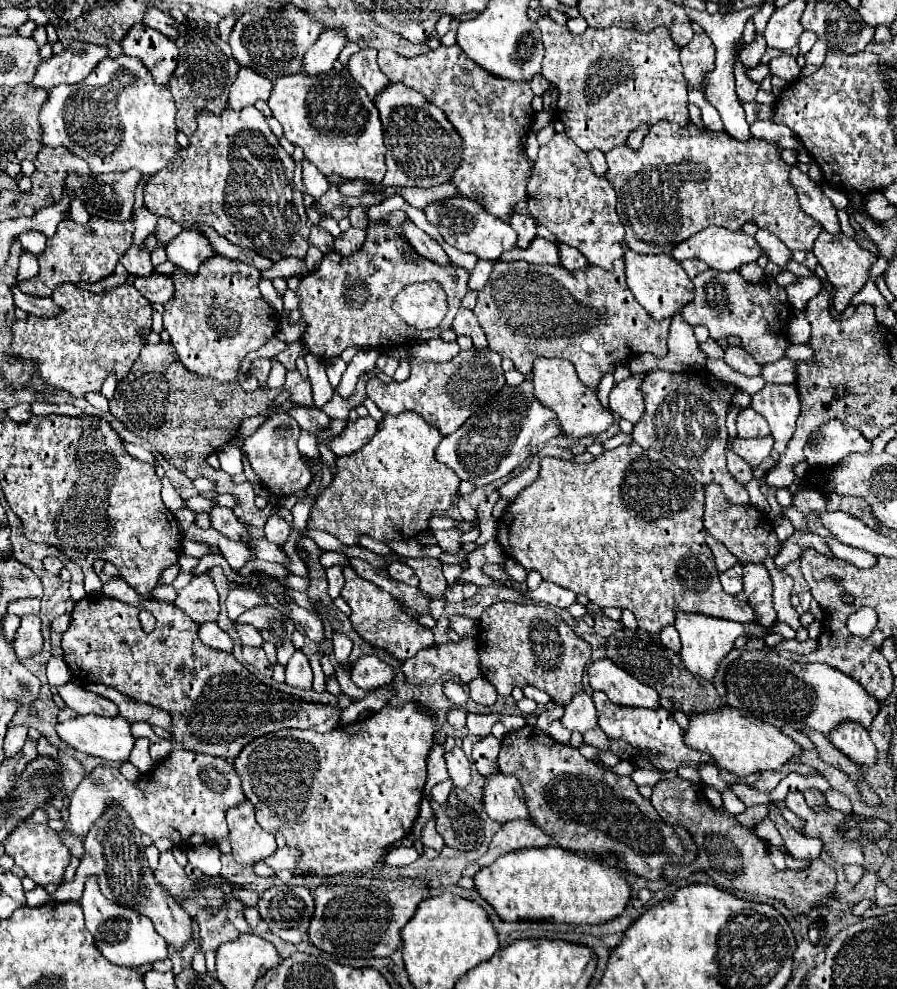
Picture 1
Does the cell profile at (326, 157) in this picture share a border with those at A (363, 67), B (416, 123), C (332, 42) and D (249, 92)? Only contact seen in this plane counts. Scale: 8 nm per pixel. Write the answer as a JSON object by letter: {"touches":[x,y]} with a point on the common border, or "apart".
{"A":{"touches":[360,85]},"B":{"touches":[383,138]},"C":{"touches":[315,75]},"D":{"touches":[271,91]}}

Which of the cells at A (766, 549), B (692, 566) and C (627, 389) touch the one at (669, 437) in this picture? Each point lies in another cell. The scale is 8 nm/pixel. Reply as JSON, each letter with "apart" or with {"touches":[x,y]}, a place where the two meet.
{"A":{"touches":[724,495]},"B":{"touches":[671,462]},"C":{"touches":[643,400]}}

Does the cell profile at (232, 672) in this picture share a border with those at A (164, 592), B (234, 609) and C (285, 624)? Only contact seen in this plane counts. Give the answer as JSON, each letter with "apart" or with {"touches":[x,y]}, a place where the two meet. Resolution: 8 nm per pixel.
{"A":{"touches":[160,600]},"B":"apart","C":"apart"}

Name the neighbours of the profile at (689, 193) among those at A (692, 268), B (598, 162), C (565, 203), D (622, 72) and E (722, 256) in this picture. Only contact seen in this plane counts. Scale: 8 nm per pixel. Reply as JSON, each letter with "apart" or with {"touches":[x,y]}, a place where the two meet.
{"A":"apart","B":{"touches":[606,163]},"C":{"touches":[617,211]},"D":{"touches":[670,121]},"E":{"touches":[702,230]}}

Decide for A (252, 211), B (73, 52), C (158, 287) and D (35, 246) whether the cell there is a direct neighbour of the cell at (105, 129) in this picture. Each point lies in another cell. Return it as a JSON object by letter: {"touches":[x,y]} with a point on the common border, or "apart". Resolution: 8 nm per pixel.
{"A":{"touches":[173,167]},"B":{"touches":[80,80]},"C":"apart","D":"apart"}

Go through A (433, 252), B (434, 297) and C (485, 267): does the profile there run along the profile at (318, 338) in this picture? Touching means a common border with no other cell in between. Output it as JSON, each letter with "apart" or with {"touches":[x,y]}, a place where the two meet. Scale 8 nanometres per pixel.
{"A":{"touches":[427,258]},"B":{"touches":[405,321]},"C":{"touches":[467,282]}}

